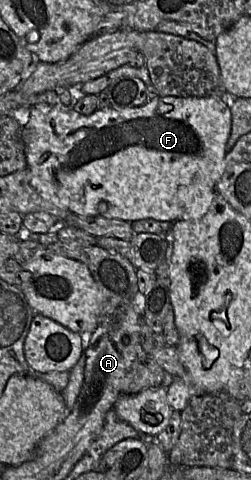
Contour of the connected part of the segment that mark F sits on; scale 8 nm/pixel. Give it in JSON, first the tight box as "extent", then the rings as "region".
{"extent":[22,96,231,223],"region":[[[230,96],[223,97],[157,97],[142,106],[124,109],[97,109],[91,115],[82,115],[63,105],[37,103],[31,107],[30,117],[22,128],[27,168],[31,174],[32,187],[46,200],[71,213],[88,216],[102,216],[107,219],[121,219],[133,222],[141,219],[154,219],[174,223],[178,220],[201,218],[210,207],[216,193],[216,184],[220,179],[226,157],[226,143],[231,132]]]}

